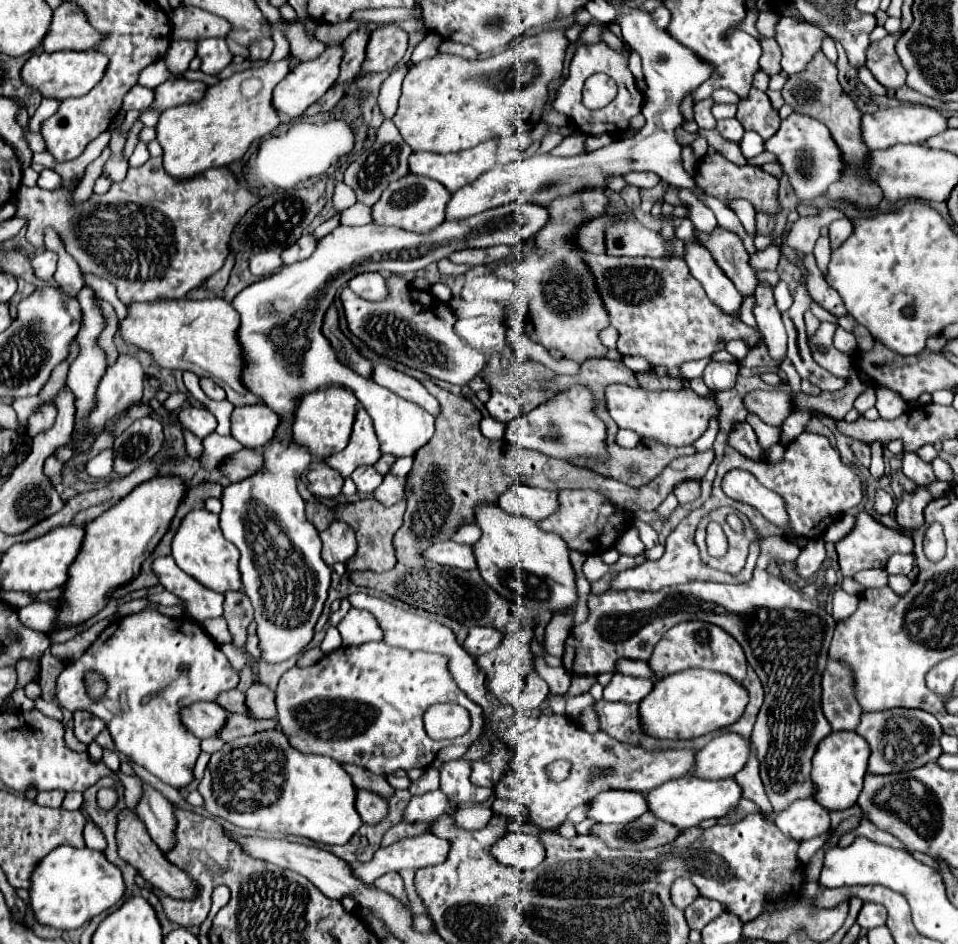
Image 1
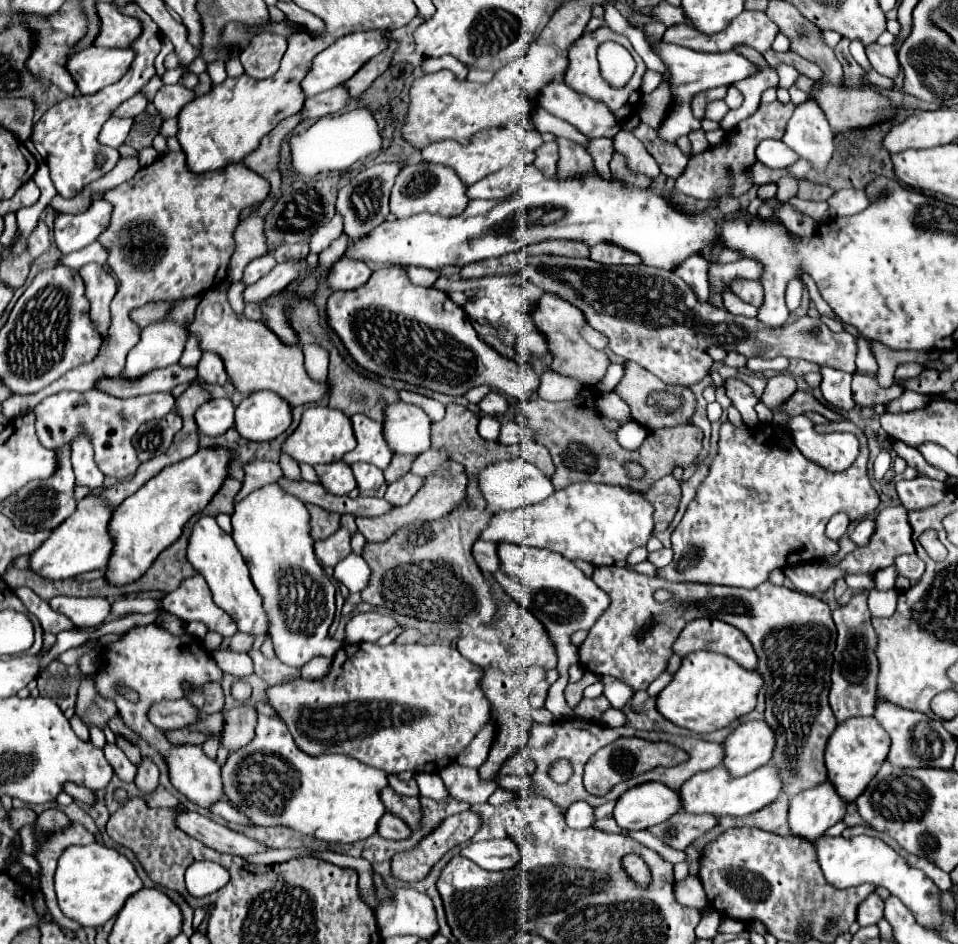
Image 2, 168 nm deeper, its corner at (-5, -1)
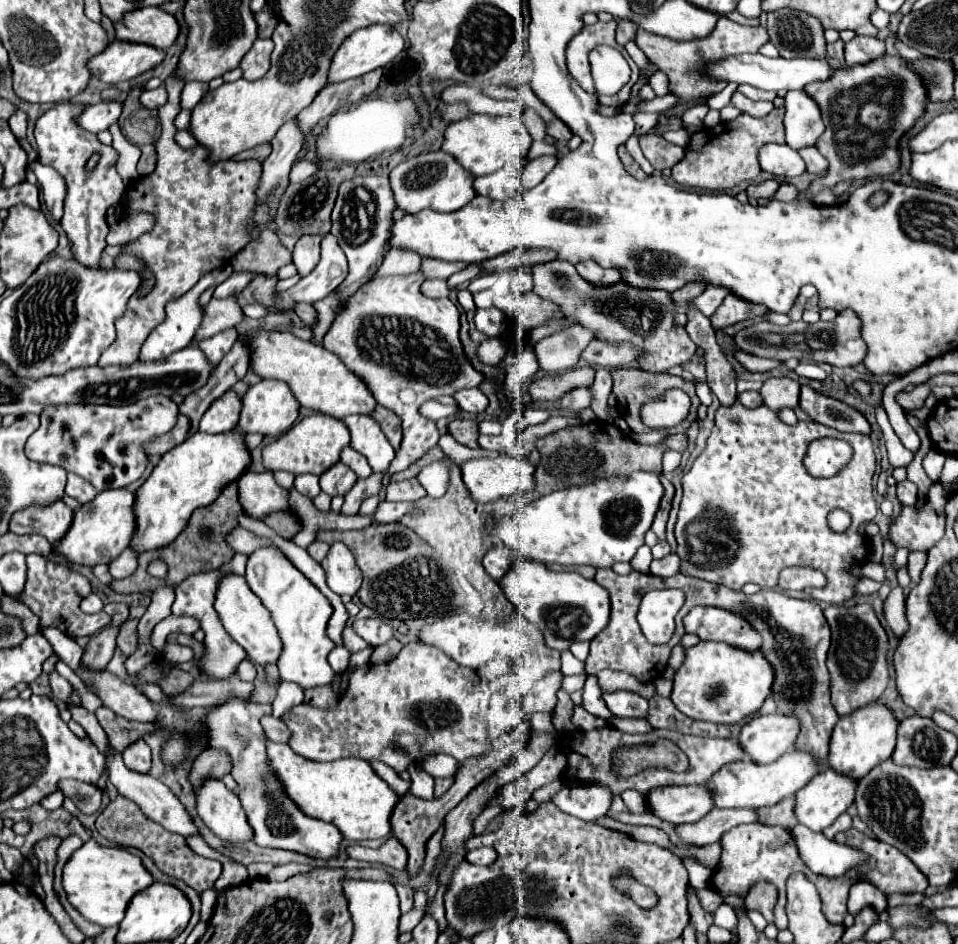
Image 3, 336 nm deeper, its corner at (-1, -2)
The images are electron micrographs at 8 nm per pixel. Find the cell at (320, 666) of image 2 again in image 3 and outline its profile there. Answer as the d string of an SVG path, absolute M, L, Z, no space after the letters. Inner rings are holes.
M282 681L280 687L278 687L278 695L272 703L272 713L276 717L282 717L284 711L288 711L290 707L294 707L296 703L302 703L304 701L304 687L298 685L298 683L292 683L292 681Z

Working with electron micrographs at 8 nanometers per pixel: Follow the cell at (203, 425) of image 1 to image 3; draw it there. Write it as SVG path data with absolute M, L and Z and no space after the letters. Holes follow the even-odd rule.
M228 391L222 397L218 397L208 411L200 419L200 431L202 433L226 433L236 429L240 415L240 399Z

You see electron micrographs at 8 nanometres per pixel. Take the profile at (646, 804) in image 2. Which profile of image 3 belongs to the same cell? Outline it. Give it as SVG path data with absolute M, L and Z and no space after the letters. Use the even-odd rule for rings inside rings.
M706 785L694 787L656 787L646 793L648 811L674 825L694 823L714 809L710 789Z

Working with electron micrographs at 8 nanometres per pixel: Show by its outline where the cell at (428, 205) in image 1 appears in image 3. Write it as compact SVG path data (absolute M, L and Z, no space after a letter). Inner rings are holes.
M442 151L422 153L418 157L402 161L390 173L396 209L402 209L404 213L416 213L422 209L432 209L440 213L458 211L476 197L472 181L474 177L468 171L462 171L462 167L458 167L458 161L452 155L446 155Z

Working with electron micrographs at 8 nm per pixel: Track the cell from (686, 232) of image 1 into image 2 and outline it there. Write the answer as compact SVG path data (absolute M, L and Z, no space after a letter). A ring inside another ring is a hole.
M640 124L636 130L634 130L634 136L640 138L646 146L646 150L654 156L654 160L658 162L662 174L666 176L672 176L672 178L678 178L686 164L688 164L688 156L676 146L676 144L668 144L668 142L662 142L662 138L658 138L656 130L646 126L646 124Z

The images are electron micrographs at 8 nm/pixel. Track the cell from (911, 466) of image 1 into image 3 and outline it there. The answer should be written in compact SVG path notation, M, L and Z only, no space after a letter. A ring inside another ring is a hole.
M882 401L876 403L876 419L878 419L878 425L882 429L882 435L884 435L884 441L886 441L886 449L888 449L888 459L890 459L892 467L908 467L910 461L914 459L914 455L894 435L894 429L888 423L888 415L886 415L886 409L884 409Z

